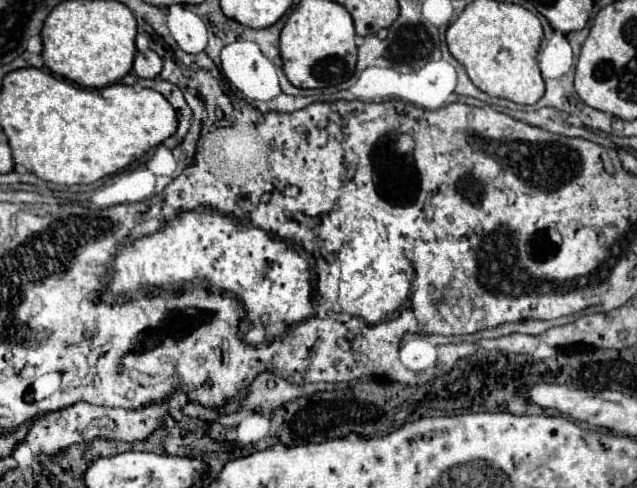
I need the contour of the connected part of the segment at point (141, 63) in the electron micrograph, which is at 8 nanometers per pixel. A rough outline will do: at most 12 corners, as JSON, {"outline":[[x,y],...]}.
{"outline":[[153,50],[139,52],[133,70],[139,78],[159,76],[163,62]]}

